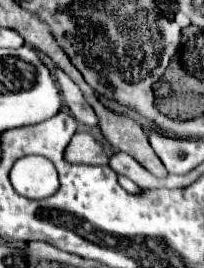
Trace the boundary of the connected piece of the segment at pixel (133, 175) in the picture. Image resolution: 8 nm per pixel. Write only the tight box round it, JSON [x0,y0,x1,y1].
[109,152,165,189]

